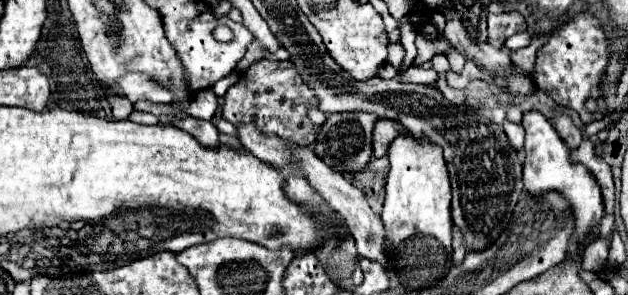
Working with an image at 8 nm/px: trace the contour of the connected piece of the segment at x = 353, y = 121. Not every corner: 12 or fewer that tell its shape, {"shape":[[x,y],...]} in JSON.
{"shape":[[336,113],[314,153],[348,181],[372,159],[376,115]]}

